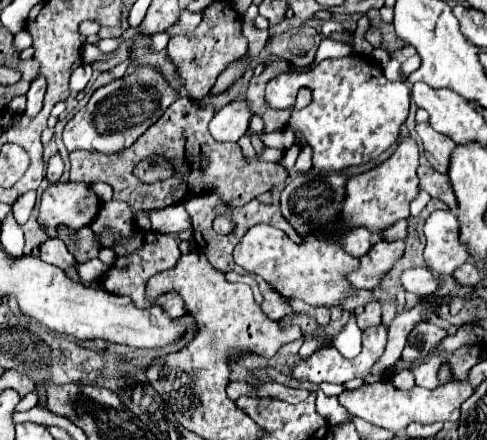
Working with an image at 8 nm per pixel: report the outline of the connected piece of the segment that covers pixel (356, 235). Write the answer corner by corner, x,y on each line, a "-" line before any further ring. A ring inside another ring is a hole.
357,228
345,234
345,240
341,242
345,252
349,252
355,258
361,258
367,254
367,250
371,250
371,232
367,228

